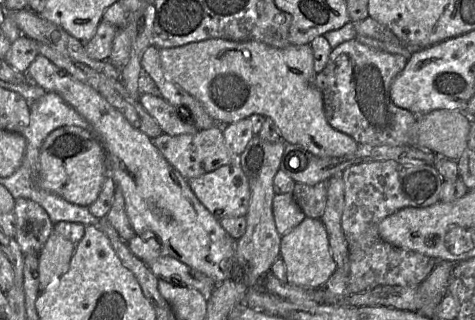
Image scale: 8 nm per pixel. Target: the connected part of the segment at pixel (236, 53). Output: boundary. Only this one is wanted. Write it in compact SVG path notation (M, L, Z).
M208 39L180 47L161 48L160 60L165 75L200 102L220 125L260 114L274 121L285 142L300 145L318 157L342 158L354 154L358 148L359 144L351 136L331 126L325 116L323 95L313 84L316 72L310 44L275 48L258 41Z

